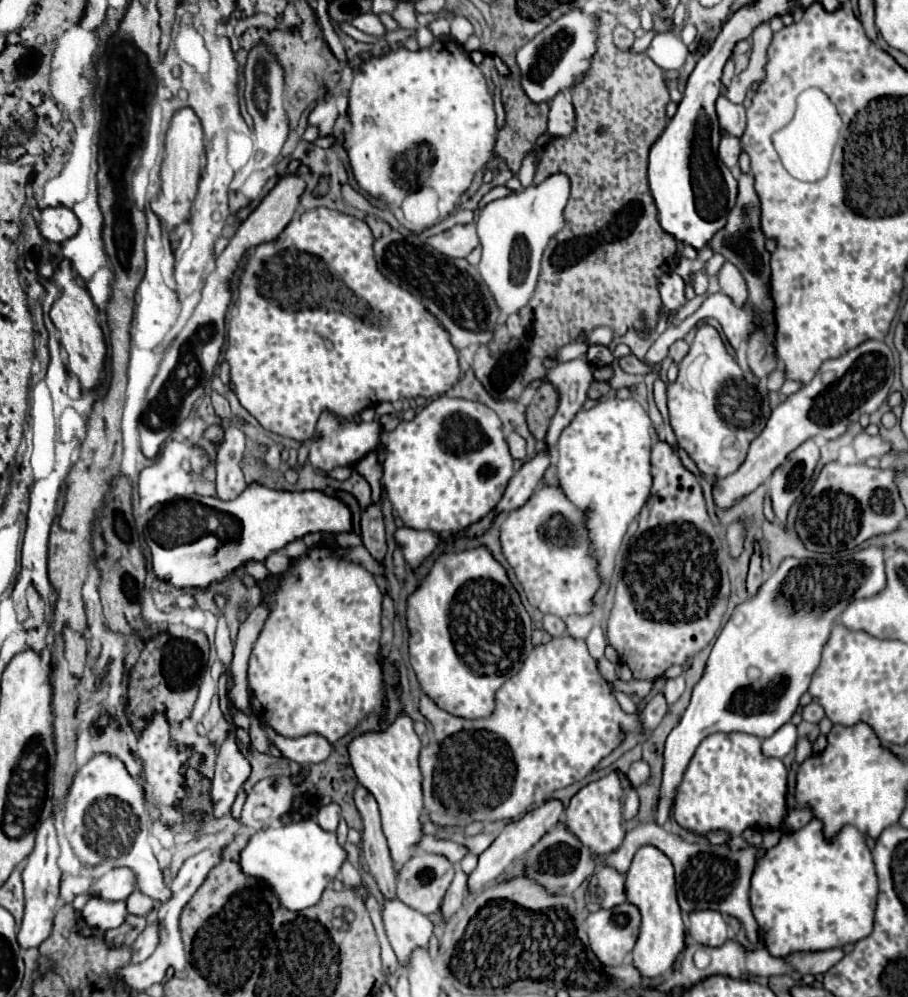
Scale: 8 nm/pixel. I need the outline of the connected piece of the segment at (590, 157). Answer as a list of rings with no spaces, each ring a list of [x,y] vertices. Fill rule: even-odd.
[[[597,13],[601,17],[601,25],[599,25],[599,41],[597,41],[597,53],[593,57],[593,65],[591,65],[591,71],[585,75],[583,83],[579,83],[577,87],[571,89],[571,99],[573,99],[573,109],[575,109],[575,127],[571,131],[571,135],[567,137],[555,137],[547,143],[547,147],[539,153],[539,163],[537,163],[537,175],[535,175],[535,183],[543,183],[547,177],[555,175],[555,173],[565,173],[571,181],[571,195],[569,195],[569,201],[565,205],[565,225],[563,229],[551,237],[545,253],[543,253],[543,263],[541,263],[541,277],[539,277],[539,283],[537,283],[537,289],[535,289],[535,295],[533,299],[527,303],[527,307],[523,307],[519,313],[511,315],[505,323],[505,327],[501,327],[497,333],[495,333],[495,339],[487,345],[487,347],[479,347],[475,357],[473,357],[473,371],[475,371],[475,377],[479,379],[479,383],[487,389],[487,393],[493,397],[493,399],[509,399],[509,401],[517,401],[519,395],[523,393],[523,389],[533,383],[535,379],[543,379],[545,377],[545,369],[543,369],[543,359],[547,357],[555,357],[559,353],[559,349],[567,343],[573,343],[577,339],[585,339],[595,327],[601,327],[601,325],[607,325],[613,329],[615,337],[621,337],[629,327],[633,329],[639,329],[639,331],[645,331],[645,333],[653,333],[657,321],[659,321],[659,309],[661,309],[661,297],[659,297],[659,277],[669,273],[673,267],[675,267],[675,255],[677,255],[677,243],[675,239],[671,239],[671,235],[667,235],[661,227],[659,227],[659,219],[657,219],[657,211],[655,211],[655,203],[651,199],[651,193],[649,193],[649,187],[647,187],[647,155],[649,155],[649,149],[651,145],[655,143],[655,139],[663,133],[665,129],[665,105],[671,101],[669,97],[669,87],[667,87],[667,79],[665,79],[665,73],[661,67],[657,67],[653,63],[651,57],[647,57],[647,53],[633,53],[631,49],[627,51],[621,51],[615,47],[613,43],[613,35],[611,35],[611,25],[609,21],[617,21],[611,13]]]

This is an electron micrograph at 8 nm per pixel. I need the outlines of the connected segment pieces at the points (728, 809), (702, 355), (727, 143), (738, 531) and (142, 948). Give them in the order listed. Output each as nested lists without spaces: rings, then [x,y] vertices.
[[[713,733],[701,741],[697,747],[683,781],[679,785],[675,805],[673,805],[673,817],[675,821],[699,835],[725,829],[733,837],[729,841],[731,847],[745,847],[747,843],[739,837],[747,827],[759,825],[761,829],[767,827],[781,827],[783,819],[787,815],[785,807],[785,793],[787,793],[787,769],[779,759],[769,759],[761,753],[761,739],[747,733]]]
[[[703,325],[697,331],[697,337],[691,343],[689,353],[679,363],[677,381],[667,385],[669,423],[671,423],[673,431],[675,431],[677,445],[689,453],[689,457],[699,467],[701,475],[727,477],[727,475],[735,473],[741,467],[743,459],[747,457],[747,447],[763,431],[765,421],[769,417],[767,391],[761,391],[761,395],[759,395],[757,393],[759,387],[761,387],[761,381],[755,375],[751,375],[749,371],[743,371],[737,365],[737,361],[727,353],[719,333],[713,327]]]
[[[725,133],[725,135],[721,137],[719,157],[723,159],[723,163],[727,163],[729,169],[737,167],[741,151],[743,151],[743,145],[741,145],[741,139],[739,139],[739,137],[733,137],[733,135],[729,135],[729,133]]]
[[[739,523],[729,525],[729,529],[727,529],[727,541],[729,541],[729,549],[731,549],[733,557],[737,557],[741,553],[741,549],[743,549],[743,537],[745,537],[745,533],[743,533],[743,527]]]
[[[155,921],[155,923],[147,925],[145,931],[139,935],[139,939],[133,943],[131,963],[141,963],[143,959],[147,959],[155,951],[157,943],[159,943],[159,923]]]

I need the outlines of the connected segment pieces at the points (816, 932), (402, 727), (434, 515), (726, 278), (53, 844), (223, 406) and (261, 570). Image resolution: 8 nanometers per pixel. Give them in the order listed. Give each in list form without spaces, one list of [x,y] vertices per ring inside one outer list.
[[[817,817],[797,831],[787,833],[781,829],[779,843],[757,859],[749,901],[761,929],[763,943],[773,957],[785,959],[793,953],[815,953],[857,943],[871,933],[877,903],[877,875],[865,837],[853,825],[843,825],[837,835],[825,837],[823,821]]]
[[[407,715],[389,725],[385,731],[367,733],[355,737],[349,743],[349,757],[357,781],[375,797],[381,811],[381,825],[387,837],[389,853],[393,859],[393,869],[399,873],[401,867],[419,853],[419,843],[423,839],[423,825],[419,815],[423,813],[423,775],[419,769],[421,741],[413,731],[413,721]]]
[[[441,395],[439,399],[417,411],[413,421],[401,421],[391,433],[383,433],[381,441],[385,445],[383,461],[383,485],[387,497],[391,499],[395,511],[403,519],[405,527],[427,529],[427,531],[459,531],[479,521],[499,499],[513,477],[513,457],[509,453],[501,419],[489,407]]]
[[[729,261],[723,263],[723,267],[719,271],[719,285],[721,285],[721,291],[725,295],[729,295],[737,305],[743,305],[747,301],[745,279],[733,263],[729,263]]]
[[[49,815],[43,825],[37,831],[37,841],[35,841],[35,849],[27,859],[27,865],[23,869],[23,885],[25,885],[25,915],[23,915],[23,923],[21,929],[17,933],[17,943],[23,949],[29,947],[37,947],[41,945],[53,927],[53,917],[59,905],[59,877],[61,871],[57,867],[57,859],[59,859],[59,845],[57,845],[57,833],[55,833],[55,825],[53,825],[53,815]]]
[[[211,393],[215,415],[219,417],[219,425],[223,427],[223,439],[217,449],[217,497],[221,501],[235,499],[247,485],[241,473],[241,457],[245,451],[245,435],[231,421],[229,403],[225,397]]]
[[[247,561],[243,567],[241,567],[241,573],[243,575],[251,575],[251,577],[255,577],[257,581],[265,581],[271,573],[267,571],[267,567],[263,565],[263,563],[259,563],[259,561]]]

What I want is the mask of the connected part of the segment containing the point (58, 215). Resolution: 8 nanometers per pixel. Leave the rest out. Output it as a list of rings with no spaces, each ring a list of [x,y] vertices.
[[[49,207],[49,209],[41,211],[39,229],[47,241],[63,243],[77,235],[79,219],[67,207]]]

